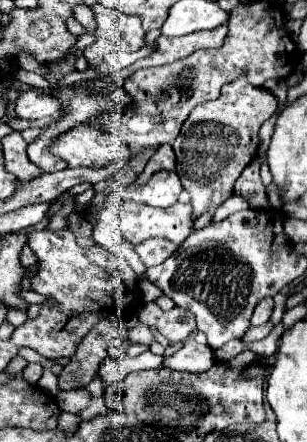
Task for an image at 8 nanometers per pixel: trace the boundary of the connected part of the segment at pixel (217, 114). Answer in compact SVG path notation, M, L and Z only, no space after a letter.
M241 73L235 81L227 83L221 89L221 97L215 101L205 101L203 105L195 107L189 119L183 123L181 133L177 135L173 143L173 151L177 155L177 175L183 183L183 189L191 195L191 207L193 207L193 221L197 221L205 213L215 213L231 195L233 185L243 173L243 169L257 157L259 149L259 127L263 121L267 121L277 111L277 99L271 95L265 87L255 87L247 81L247 73Z

